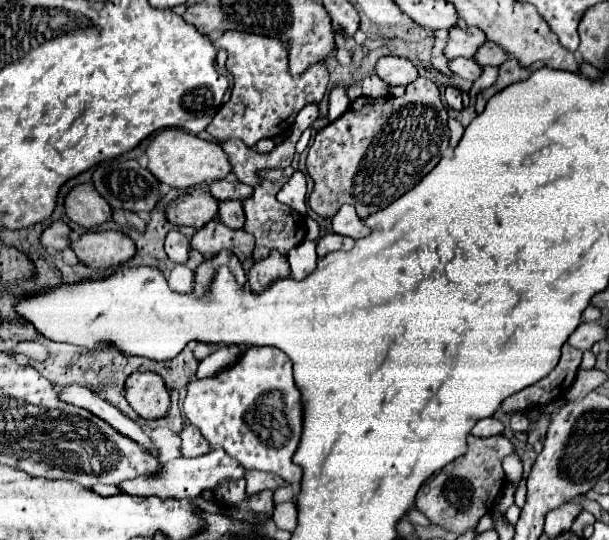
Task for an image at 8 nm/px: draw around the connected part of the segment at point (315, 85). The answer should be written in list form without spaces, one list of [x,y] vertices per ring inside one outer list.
[[[227,30],[217,42],[215,48],[223,48],[229,54],[229,72],[235,78],[235,86],[231,92],[231,100],[221,106],[215,114],[211,124],[205,128],[213,138],[229,140],[239,138],[249,148],[255,146],[261,138],[277,138],[283,132],[291,130],[295,116],[305,104],[321,102],[329,72],[325,62],[309,66],[303,74],[291,76],[289,74],[289,60],[287,60],[287,44],[279,38],[249,34],[249,32],[235,32]]]

